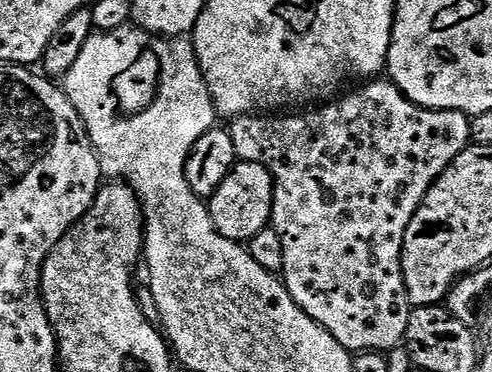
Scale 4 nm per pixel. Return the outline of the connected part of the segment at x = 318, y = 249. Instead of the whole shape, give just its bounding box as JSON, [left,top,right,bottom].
[228,79,467,355]

